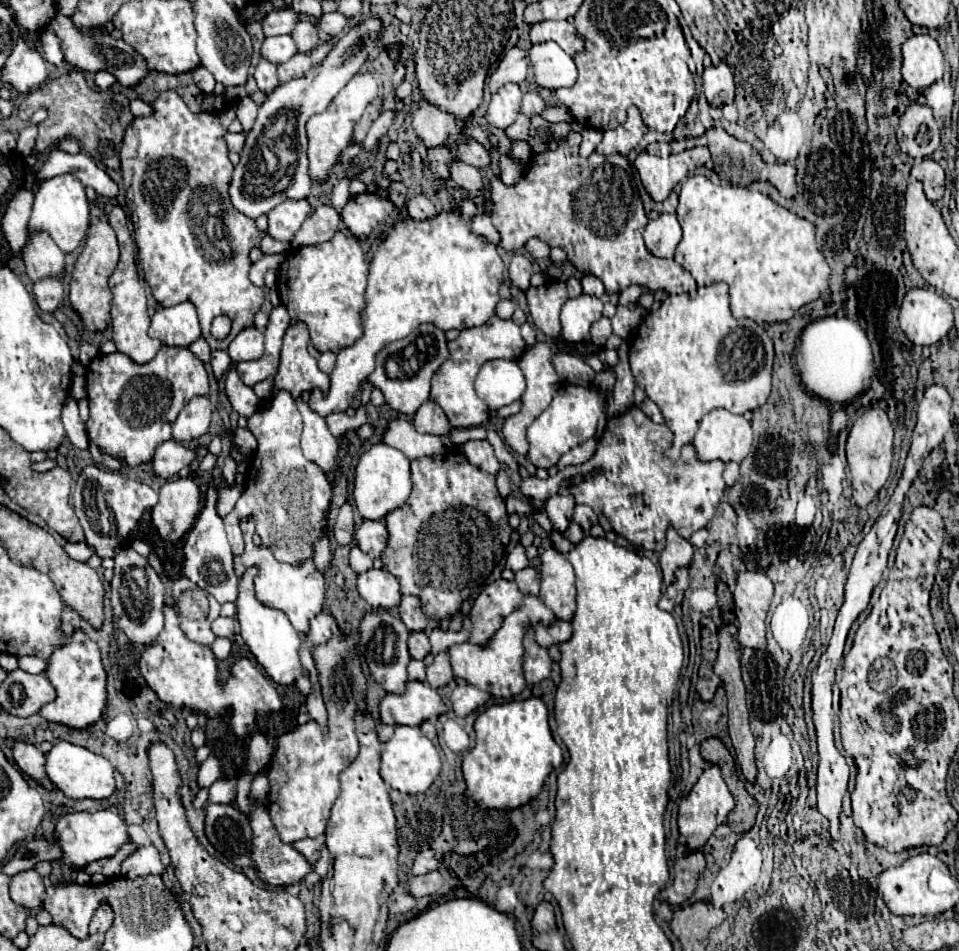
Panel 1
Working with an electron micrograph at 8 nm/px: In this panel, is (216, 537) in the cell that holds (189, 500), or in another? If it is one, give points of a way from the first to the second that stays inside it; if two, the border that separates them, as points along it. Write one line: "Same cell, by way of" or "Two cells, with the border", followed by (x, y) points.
Two cells, with the border (184, 539), (200, 513), (203, 490)

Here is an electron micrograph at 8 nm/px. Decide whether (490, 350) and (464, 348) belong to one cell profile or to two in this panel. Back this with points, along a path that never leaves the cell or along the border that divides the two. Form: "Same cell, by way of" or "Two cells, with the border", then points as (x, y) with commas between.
Same cell, by way of (472, 356)

